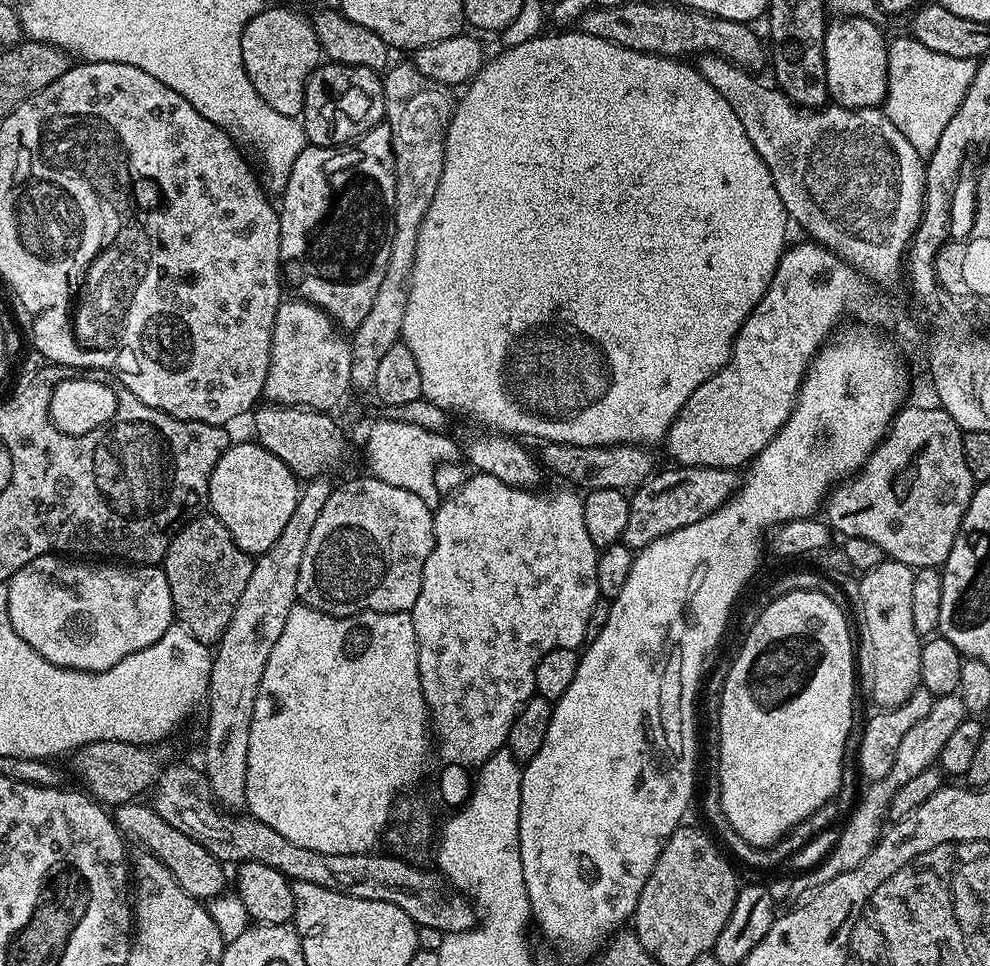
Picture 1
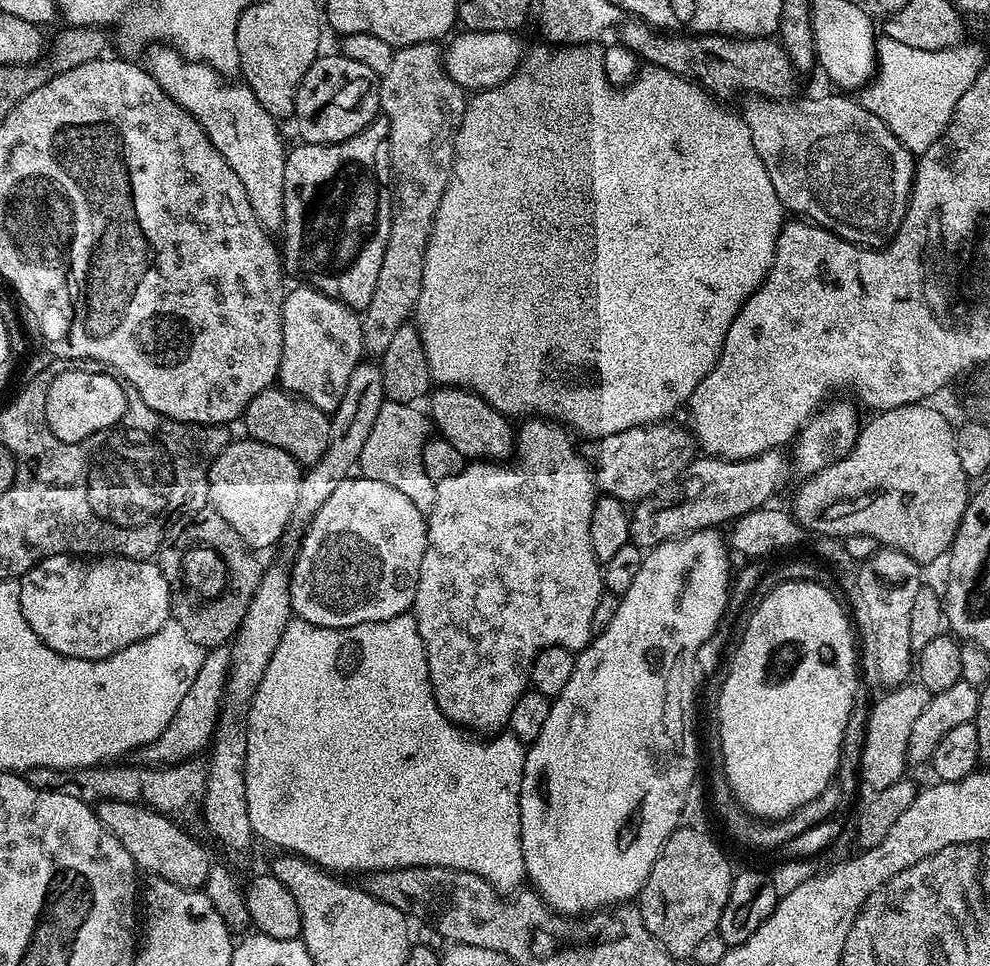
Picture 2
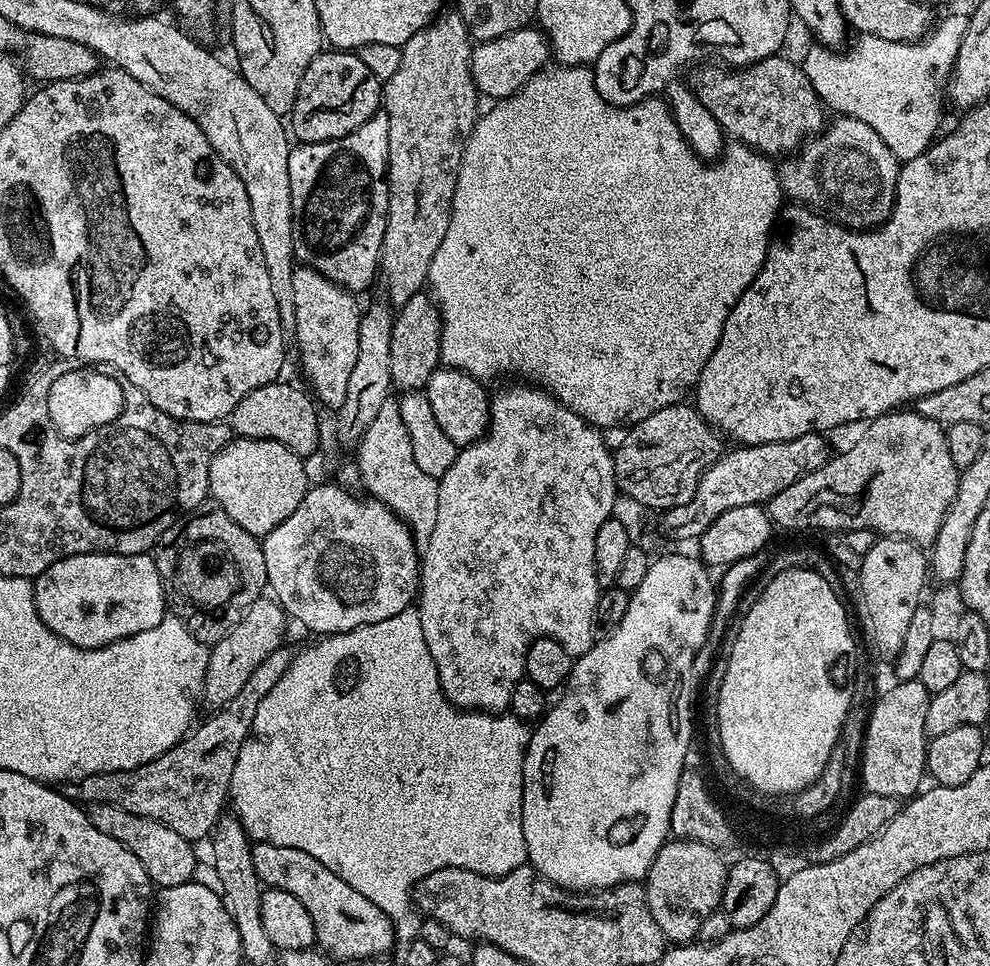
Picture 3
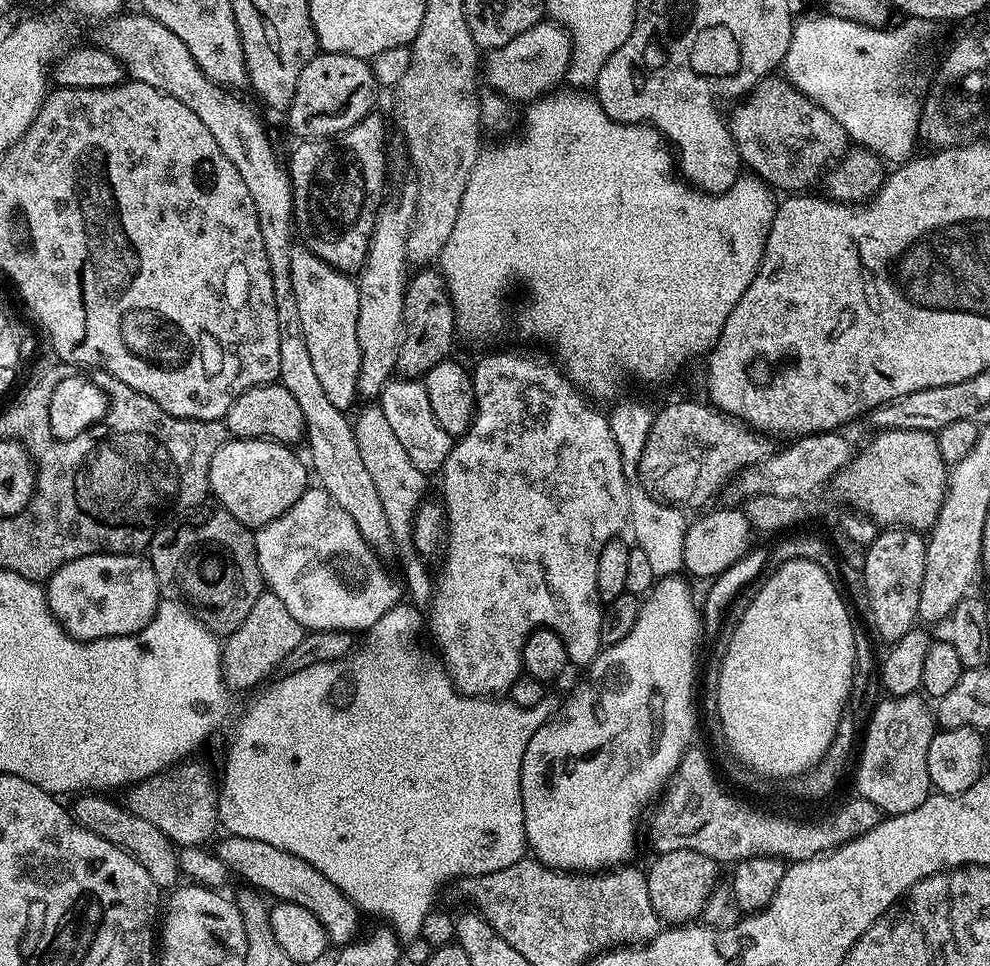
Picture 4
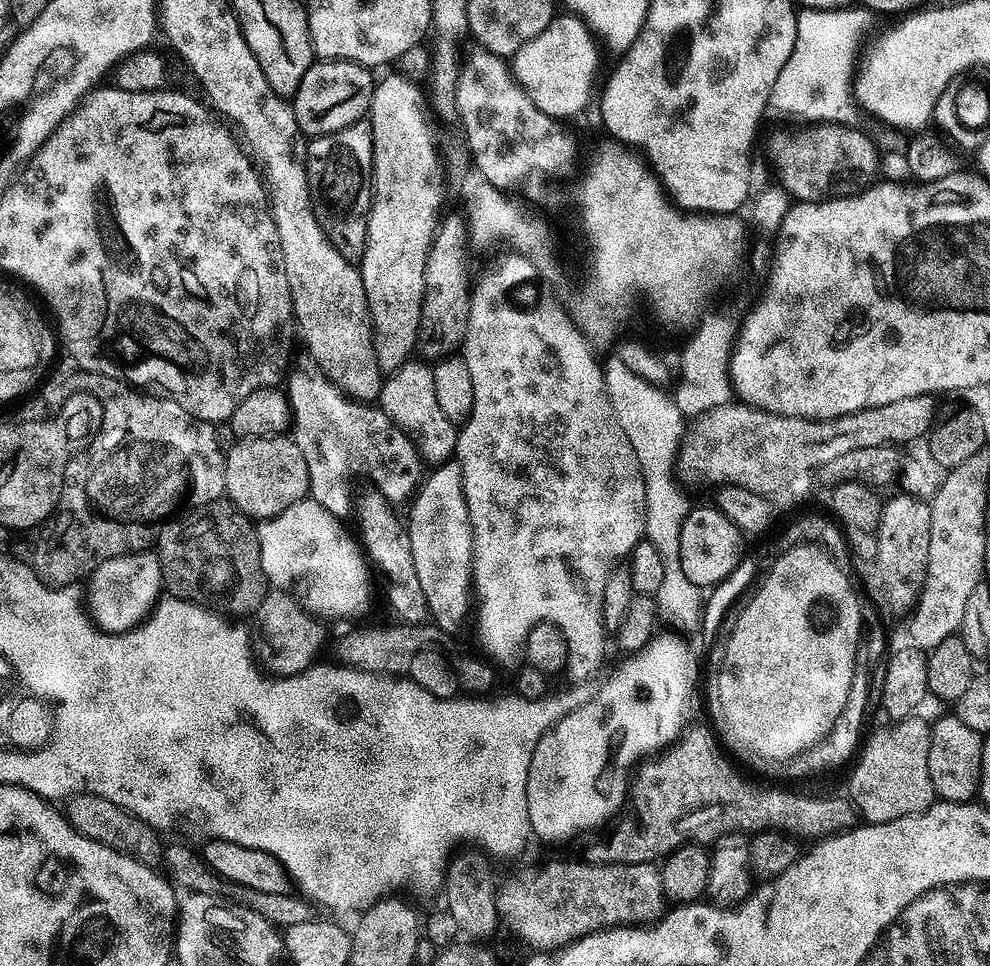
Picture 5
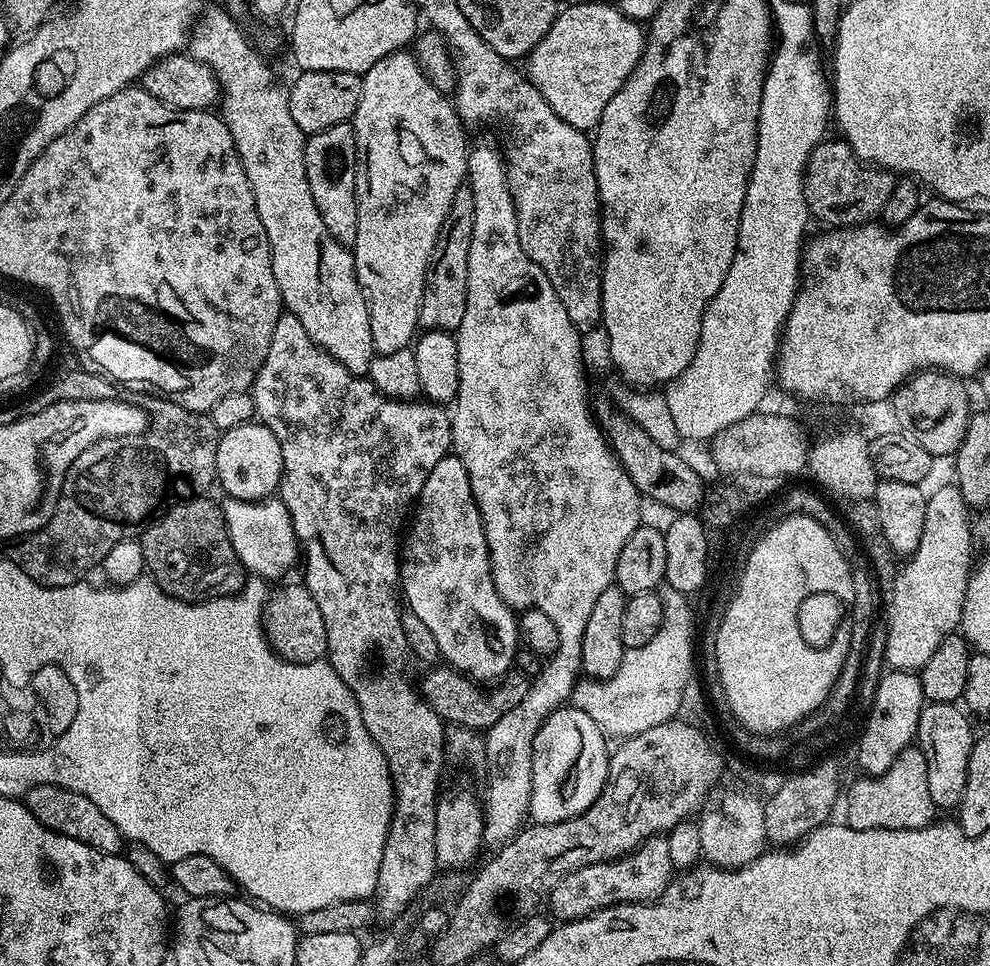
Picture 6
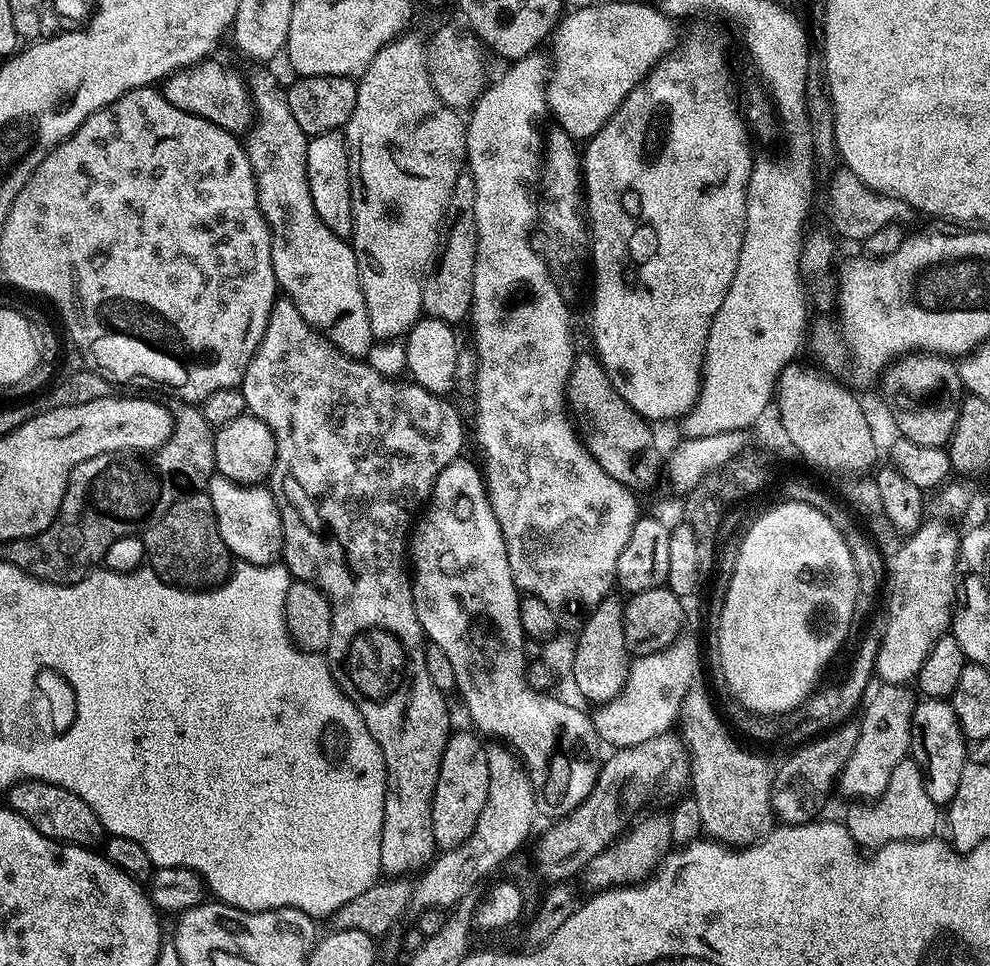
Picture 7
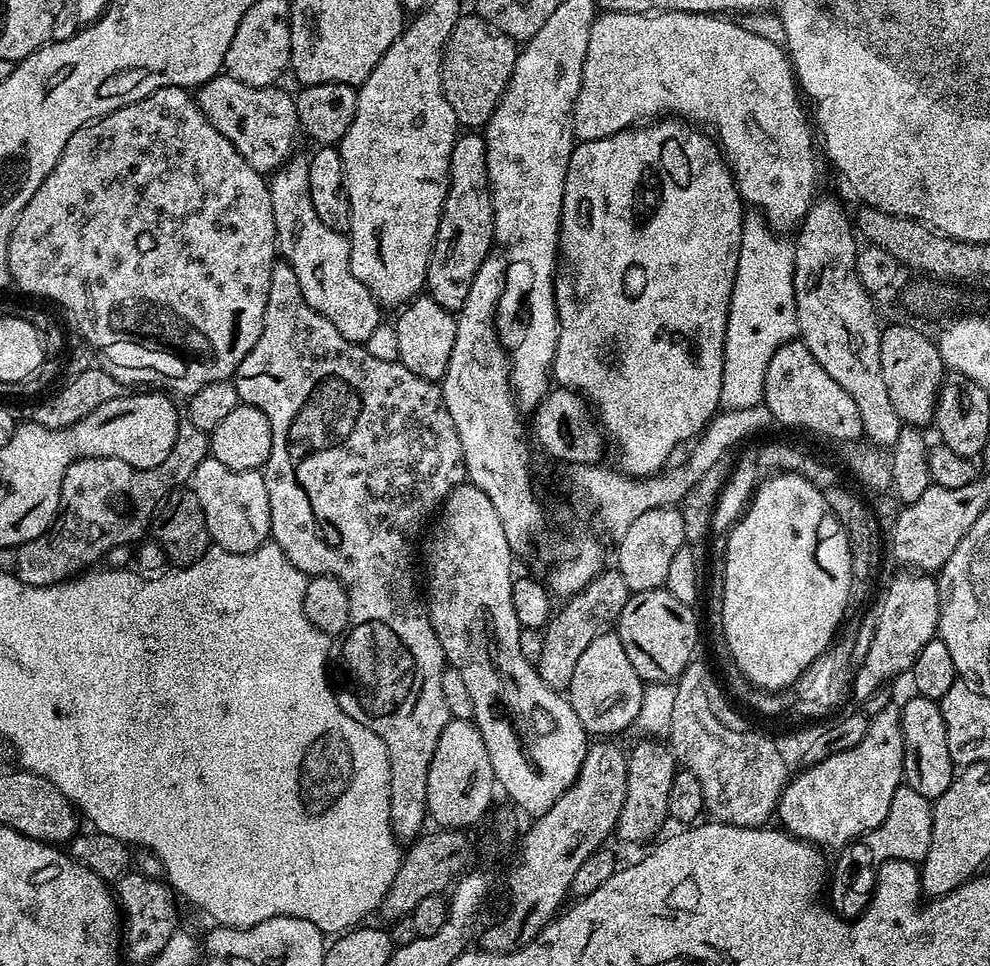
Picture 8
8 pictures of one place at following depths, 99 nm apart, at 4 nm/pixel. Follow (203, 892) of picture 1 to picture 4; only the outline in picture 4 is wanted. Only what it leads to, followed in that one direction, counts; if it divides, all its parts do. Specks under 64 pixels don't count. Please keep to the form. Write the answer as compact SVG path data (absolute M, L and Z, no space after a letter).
M77 795L73 799L76 801L70 804L72 819L86 830L98 834L98 838L106 838L106 842L118 846L123 852L133 856L145 868L146 874L154 878L154 882L161 890L171 889L177 883L176 878L181 875L177 849L172 841L166 834L162 834L162 830L158 830L158 826L146 822L146 818L138 818L138 814L128 811L127 807L121 805L119 808L114 801L107 800L104 796L107 795Z

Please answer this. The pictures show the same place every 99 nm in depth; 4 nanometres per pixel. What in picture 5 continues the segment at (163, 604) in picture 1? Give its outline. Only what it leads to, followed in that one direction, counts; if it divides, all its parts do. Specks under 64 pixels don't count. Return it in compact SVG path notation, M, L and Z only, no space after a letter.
M129 550L122 556L115 556L106 562L102 562L87 577L88 596L86 592L86 611L92 617L92 621L101 631L125 631L136 619L140 611L151 611L157 603L162 592L160 579L160 563L156 559L155 551L135 552Z

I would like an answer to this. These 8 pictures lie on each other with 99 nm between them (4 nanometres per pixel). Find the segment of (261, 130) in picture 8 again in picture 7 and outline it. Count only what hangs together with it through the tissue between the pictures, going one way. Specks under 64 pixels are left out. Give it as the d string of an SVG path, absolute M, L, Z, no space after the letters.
M209 58L193 65L190 68L181 69L173 73L167 80L163 81L162 91L164 97L178 110L186 110L198 118L206 118L206 122L214 122L222 130L233 134L247 133L254 124L254 99L252 97L249 85L232 68L227 68L224 64L219 64L216 58Z

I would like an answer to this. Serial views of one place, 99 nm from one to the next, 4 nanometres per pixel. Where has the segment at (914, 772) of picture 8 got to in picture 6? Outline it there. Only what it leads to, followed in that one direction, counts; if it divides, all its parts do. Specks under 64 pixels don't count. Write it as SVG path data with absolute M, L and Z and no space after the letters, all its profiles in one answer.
M928 702L920 711L915 743L926 758L926 782L930 786L930 798L940 810L955 809L966 790L966 774L974 743L972 724L968 719L969 713L956 704Z

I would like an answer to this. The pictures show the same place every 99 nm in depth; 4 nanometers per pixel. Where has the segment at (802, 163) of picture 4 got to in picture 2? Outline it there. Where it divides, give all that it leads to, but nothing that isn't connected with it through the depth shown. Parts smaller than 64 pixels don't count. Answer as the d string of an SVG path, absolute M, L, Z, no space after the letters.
M639 18L625 19L623 23L619 25L618 33L619 32L619 43L623 45L623 47L627 48L629 52L639 57L641 61L643 61L642 59L648 60L644 62L647 62L649 65L658 68L665 68L666 70L670 70L671 72L678 74L679 76L685 76L687 80L695 80L701 88L707 88L708 91L717 98L725 98L724 96L732 96L735 94L735 92L744 91L748 92L744 94L751 94L752 96L767 96L770 100L782 100L791 97L793 95L792 91L794 91L796 88L796 79L798 79L798 73L796 69L793 68L792 63L790 62L790 58L784 52L784 47L782 47L780 43L772 38L745 38L742 36L721 36L719 34L687 34L688 36L675 36L677 34L675 31L661 30L649 24L647 20L642 20Z

